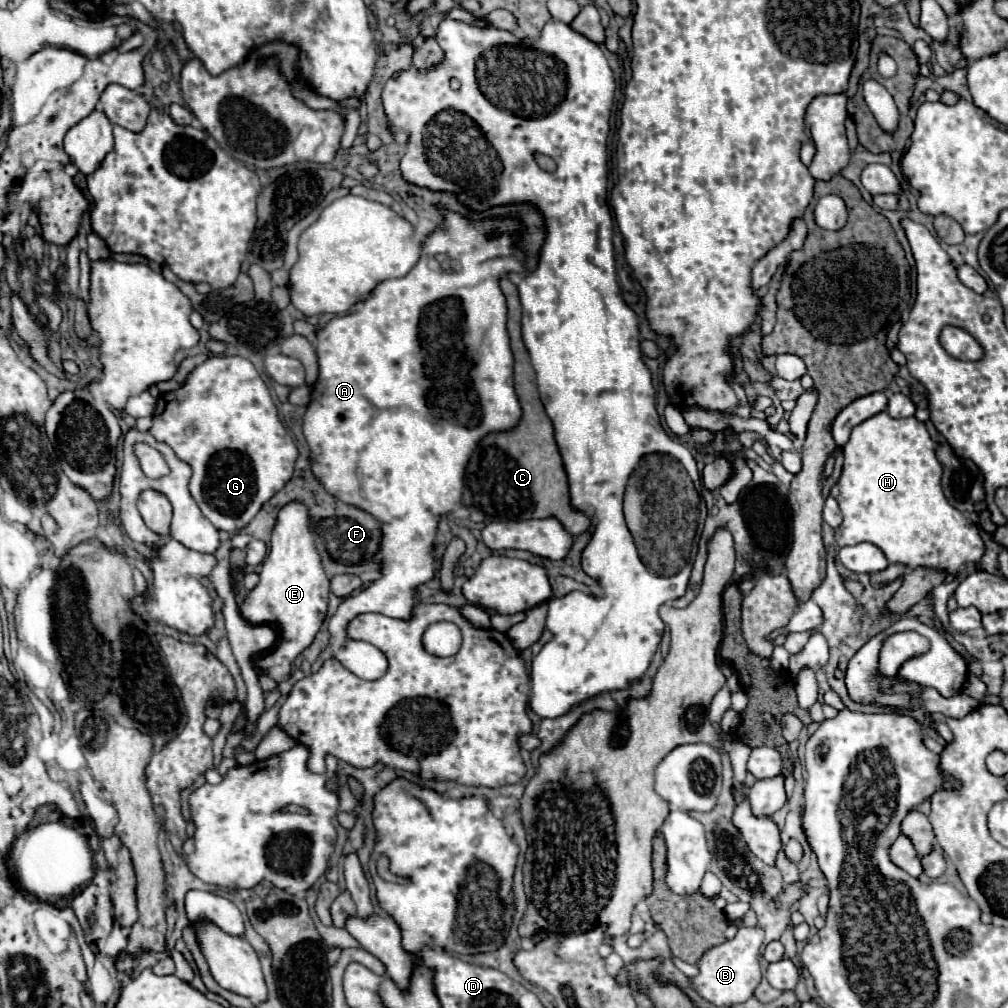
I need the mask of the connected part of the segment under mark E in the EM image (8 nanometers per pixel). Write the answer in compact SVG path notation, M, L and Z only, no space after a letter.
M289 502L279 510L271 534L271 552L261 566L261 580L241 604L241 614L245 620L279 628L279 644L269 654L257 660L257 666L275 682L289 678L293 660L313 642L319 626L325 620L329 604L329 578L315 548L309 520L309 510L301 502Z

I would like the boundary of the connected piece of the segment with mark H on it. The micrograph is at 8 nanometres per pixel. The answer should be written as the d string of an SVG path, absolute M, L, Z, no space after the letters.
M879 412L853 428L843 454L845 464L839 478L841 494L837 498L843 512L843 522L835 530L835 540L839 546L871 542L883 550L889 562L899 562L909 568L929 566L935 570L947 570L949 574L955 574L965 564L977 562L983 556L985 546L977 526L945 500L941 490L943 468L935 458L935 442L931 440L925 424L915 416L895 420L887 412Z

